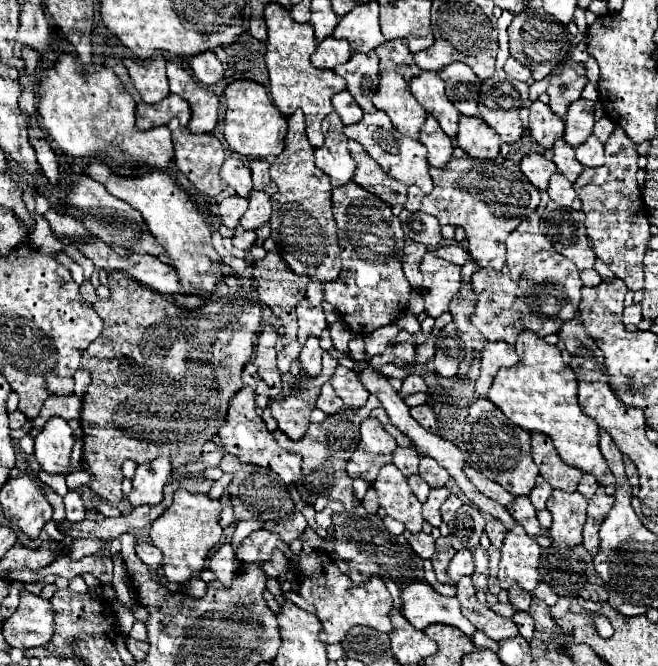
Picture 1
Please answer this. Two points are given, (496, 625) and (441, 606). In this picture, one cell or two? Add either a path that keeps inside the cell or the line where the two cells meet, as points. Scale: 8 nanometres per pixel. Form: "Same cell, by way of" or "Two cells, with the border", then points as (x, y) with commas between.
Two cells, with the border (456, 596), (458, 598), (458, 601), (460, 602), (461, 612), (471, 621), (471, 624), (475, 626), (476, 630)

